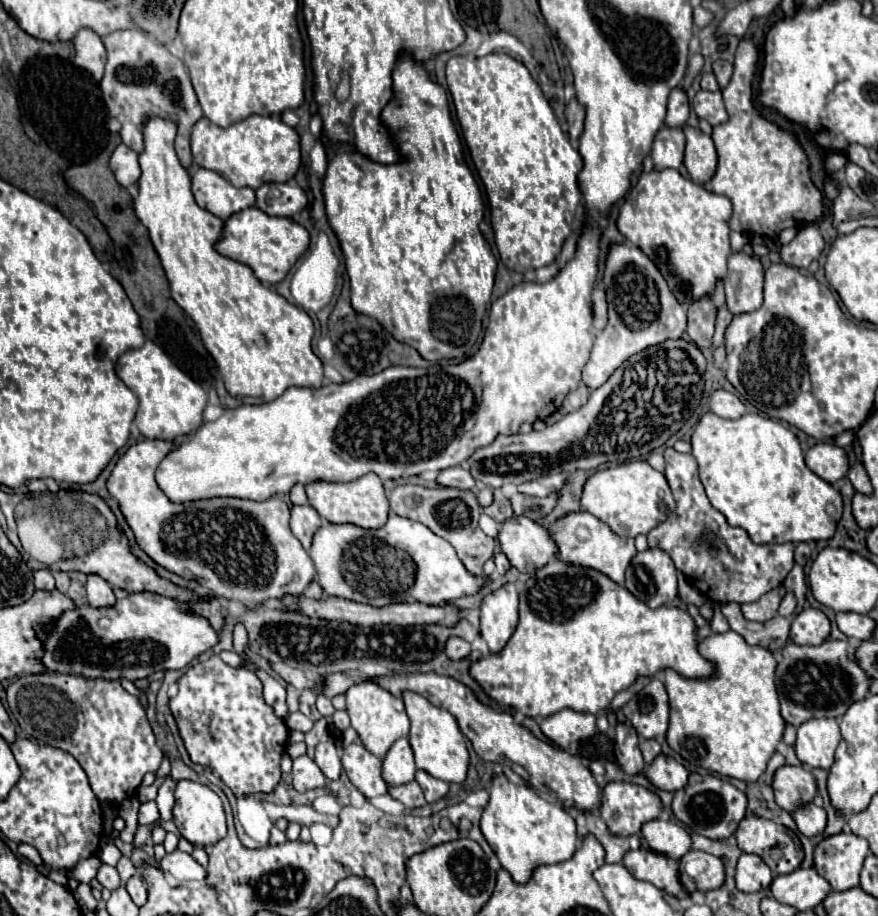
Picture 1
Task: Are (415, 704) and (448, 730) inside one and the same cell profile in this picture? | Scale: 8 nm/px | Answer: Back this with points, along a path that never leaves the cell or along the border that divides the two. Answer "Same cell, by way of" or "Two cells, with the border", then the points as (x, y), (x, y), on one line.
Same cell, by way of (433, 716)

